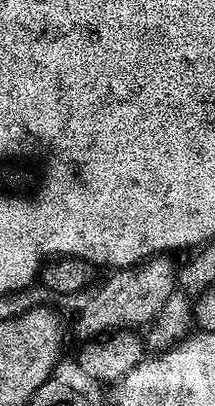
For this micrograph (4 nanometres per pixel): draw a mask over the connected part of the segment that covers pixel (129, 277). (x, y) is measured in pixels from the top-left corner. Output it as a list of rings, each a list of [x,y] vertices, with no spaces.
[[[154,258],[137,267],[110,271],[109,277],[106,280],[104,277],[96,285],[95,291],[88,297],[80,312],[76,313],[77,336],[81,342],[95,340],[118,330],[141,330],[152,324],[159,310],[163,310],[167,298],[171,298],[177,288],[175,264],[173,268],[169,260],[172,259]]]

